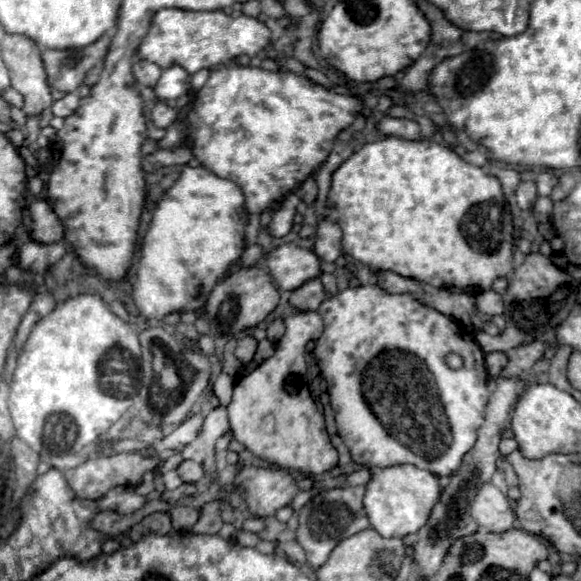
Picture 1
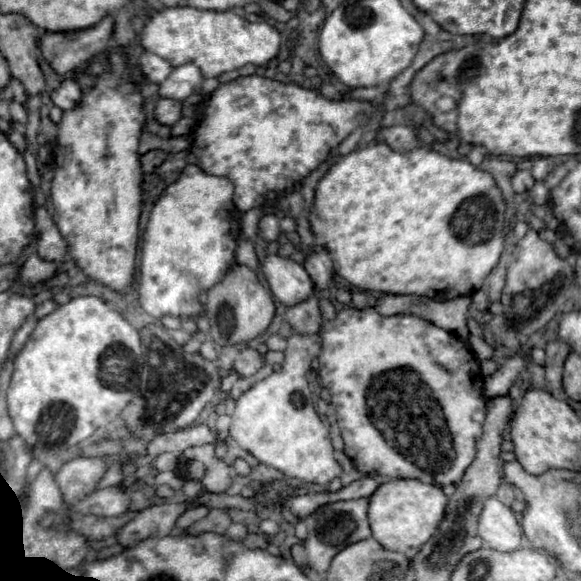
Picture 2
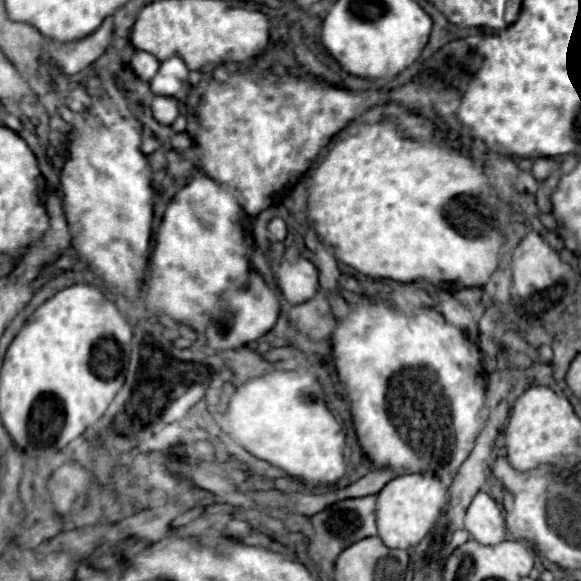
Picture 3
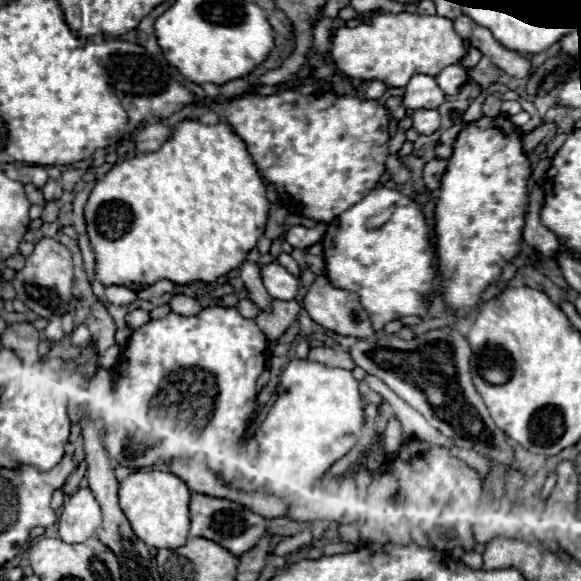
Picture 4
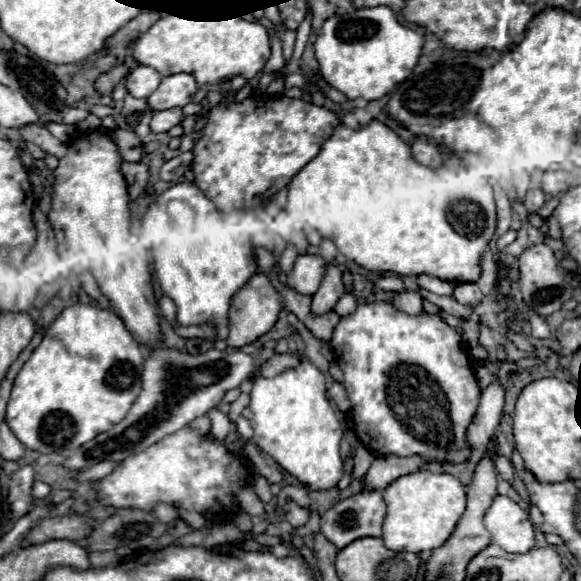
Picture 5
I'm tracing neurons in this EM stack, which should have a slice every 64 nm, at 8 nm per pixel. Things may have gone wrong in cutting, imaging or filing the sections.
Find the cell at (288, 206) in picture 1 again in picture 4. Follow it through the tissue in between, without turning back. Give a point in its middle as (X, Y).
(298, 237)

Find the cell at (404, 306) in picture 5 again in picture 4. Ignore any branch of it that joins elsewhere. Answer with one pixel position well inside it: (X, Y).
(184, 305)

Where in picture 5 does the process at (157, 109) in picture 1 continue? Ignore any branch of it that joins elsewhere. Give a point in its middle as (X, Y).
(163, 121)

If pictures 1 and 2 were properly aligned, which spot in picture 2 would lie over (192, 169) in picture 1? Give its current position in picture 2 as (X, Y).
(190, 164)

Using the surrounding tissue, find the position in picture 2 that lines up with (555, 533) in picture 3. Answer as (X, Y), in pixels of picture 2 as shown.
(576, 543)

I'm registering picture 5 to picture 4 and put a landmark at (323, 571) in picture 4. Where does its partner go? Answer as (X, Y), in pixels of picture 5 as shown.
(274, 568)

